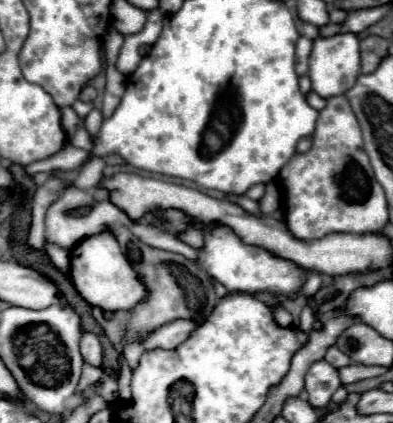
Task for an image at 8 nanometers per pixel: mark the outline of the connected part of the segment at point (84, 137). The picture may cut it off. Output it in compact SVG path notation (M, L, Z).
M81 126L75 134L73 134L73 138L71 138L71 144L73 146L77 146L77 148L83 148L83 150L87 150L87 152L91 152L93 150L93 142L91 142L91 136L87 134L87 130Z

